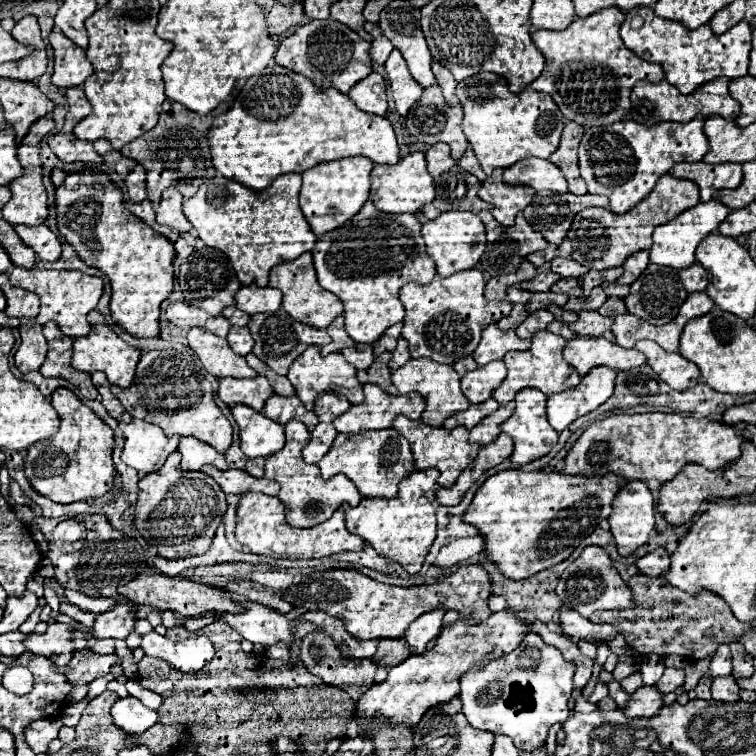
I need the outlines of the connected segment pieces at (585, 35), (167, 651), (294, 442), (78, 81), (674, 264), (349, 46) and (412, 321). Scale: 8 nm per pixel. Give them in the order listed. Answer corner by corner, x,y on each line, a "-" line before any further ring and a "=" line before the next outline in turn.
607,8
595,16
573,20
571,26
561,32
533,30
531,38
545,56
545,70
529,88
549,94
559,106
561,114
583,128
621,122
629,112
631,88
639,80
663,80
663,68
659,68
659,64
639,60
639,56
625,48
619,36
623,20
623,12
617,8
=
155,630
143,636
141,650
147,656
165,660
171,668
193,674
199,672
207,662
211,662
215,650
207,636
193,636
185,642
171,642
165,636
159,636
=
287,422
285,434
287,434
285,448
281,452
277,452
275,456
269,456
265,462
265,478
281,484
279,500
283,502
285,518
293,528
313,528
313,526
325,522
341,504
347,502
351,506
357,506
363,500
357,486
347,476
333,476
331,480
323,480
319,468
309,466
301,458
303,446
311,440
311,434
303,422
=
53,28
49,34
49,44
55,52
55,70
51,76
51,82
59,88
71,88
81,86
91,74
93,66
85,56
85,50
75,46
59,28
=
711,200
707,204
699,202
695,208
679,214
675,220
671,220
671,224
663,224
659,228
655,228
653,232
653,246
649,250
649,258
653,264
659,266
669,266
669,268
689,268
695,264
695,248
711,234
719,228
719,224
727,218
731,210
723,208
723,204
719,204
717,200
=
311,20
309,24
299,26
279,44
275,62
309,78
319,88
337,88
341,94
347,94
353,84
371,72
369,42
365,42
349,26
335,20
=
463,270
463,272
457,272
449,278
435,278
427,286
421,286
415,282
405,284
399,290
399,300
403,302
405,312
407,312
405,320
403,320
401,336
409,342
411,358
431,358
439,364
453,364
465,356
471,356
475,352
479,340
481,340
481,332
489,324
495,324
501,318
509,316
509,312
513,308
513,304
507,300
501,300
501,302
485,300
483,292
485,292
485,280
483,280
483,274
479,270

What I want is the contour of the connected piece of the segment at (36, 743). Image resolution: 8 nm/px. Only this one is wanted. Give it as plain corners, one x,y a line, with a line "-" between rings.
57,718
55,720
35,720
35,724
31,724
31,728
27,728
25,732
25,740
35,754
47,752
49,742
57,738
61,726
63,722

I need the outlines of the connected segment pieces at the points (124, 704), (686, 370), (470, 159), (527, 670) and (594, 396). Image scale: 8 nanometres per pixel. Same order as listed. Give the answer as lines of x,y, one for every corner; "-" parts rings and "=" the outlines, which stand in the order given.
133,696
119,698
111,708
111,716
115,726
127,734
141,734
159,720
155,710
149,710
=
641,340
635,348
647,356
647,364
673,390
685,392
699,382
699,368
695,368
695,364
685,360
679,352
667,352
651,340
=
467,148
467,150
465,150
465,154
463,154
463,158
461,158
457,164
459,164
459,168
463,168
463,170
467,170
467,172
475,174
481,182
487,178
487,176
483,174
483,170
481,170
481,166
479,166
479,162
477,162
475,154
473,154
473,148
=
527,634
523,642
509,654
503,654
497,660
491,660
485,664
479,672
467,672
461,680
461,702
463,702
463,714
467,716
469,724
479,730
487,730
493,734
505,734
509,736
515,746
523,752
533,752
547,742
547,732
553,724
561,724
569,718
569,698
573,692
573,672
575,666
569,664
561,652
555,646
549,646
541,640
537,634
=
593,368
575,388
551,396
547,400
549,424
561,432
577,418
607,402
615,388
615,376
617,372
611,368

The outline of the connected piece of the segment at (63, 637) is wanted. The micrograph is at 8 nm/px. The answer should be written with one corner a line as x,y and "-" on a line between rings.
51,624
45,634
31,634
25,642
27,650
51,658
59,668
65,668
75,654
73,630
67,624

